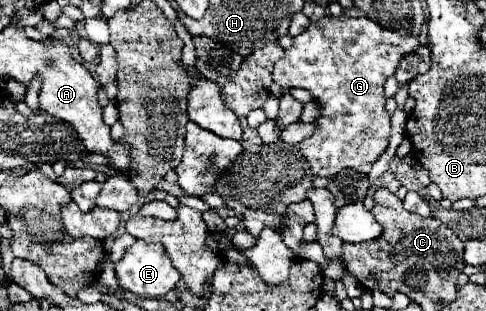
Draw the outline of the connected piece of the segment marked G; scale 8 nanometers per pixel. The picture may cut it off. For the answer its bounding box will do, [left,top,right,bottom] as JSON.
[273,16,419,176]

